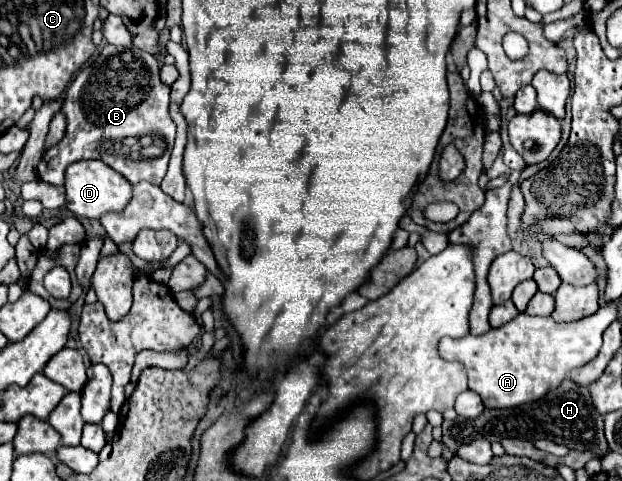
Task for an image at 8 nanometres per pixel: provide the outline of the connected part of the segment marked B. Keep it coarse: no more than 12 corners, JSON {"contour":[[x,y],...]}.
{"contour":[[105,45],[73,79],[39,179],[101,159],[159,185],[175,139],[155,55]]}

